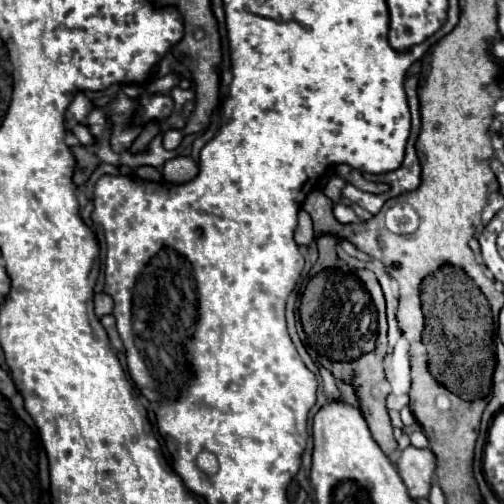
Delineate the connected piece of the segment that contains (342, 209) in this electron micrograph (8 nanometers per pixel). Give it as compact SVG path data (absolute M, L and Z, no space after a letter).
M335 204L333 214L335 214L335 218L337 218L341 224L347 224L347 222L357 222L357 220L359 220L359 218L355 216L355 212L353 212L349 206L343 206L343 204Z

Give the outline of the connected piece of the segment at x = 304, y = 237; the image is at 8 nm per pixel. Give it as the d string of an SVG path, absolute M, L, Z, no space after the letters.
M301 210L299 212L299 226L295 230L295 242L297 244L311 244L315 240L313 236L313 222L311 222L311 216Z

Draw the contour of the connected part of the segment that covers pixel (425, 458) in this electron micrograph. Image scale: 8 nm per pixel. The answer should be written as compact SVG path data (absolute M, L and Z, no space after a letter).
M407 446L397 462L399 474L411 498L427 498L437 468L437 456L429 448Z

